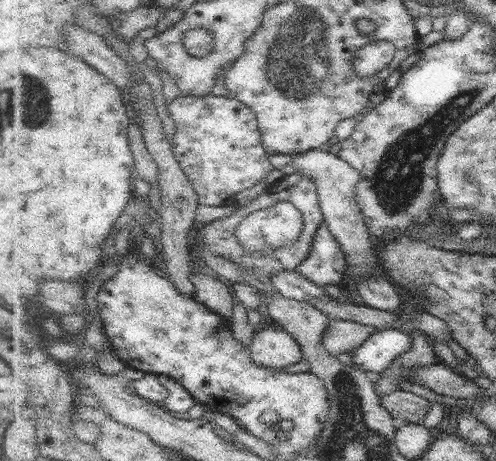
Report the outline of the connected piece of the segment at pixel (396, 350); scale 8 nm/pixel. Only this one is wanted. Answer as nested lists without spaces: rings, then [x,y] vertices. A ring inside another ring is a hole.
[[[386,329],[374,333],[354,354],[354,366],[375,373],[388,370],[399,356],[408,352],[414,337],[402,329]]]

